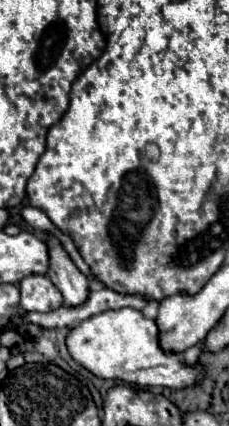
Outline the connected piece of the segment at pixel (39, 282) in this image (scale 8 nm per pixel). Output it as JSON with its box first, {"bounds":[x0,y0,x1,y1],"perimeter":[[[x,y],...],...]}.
{"bounds":[19,275,63,311],"perimeter":[[[29,275],[19,283],[21,289],[21,307],[25,311],[53,311],[63,305],[63,297],[49,277]]]}

